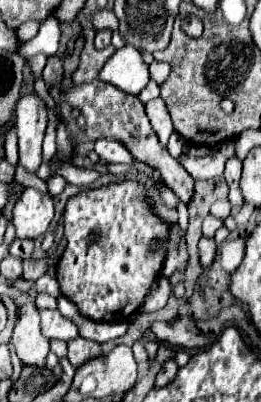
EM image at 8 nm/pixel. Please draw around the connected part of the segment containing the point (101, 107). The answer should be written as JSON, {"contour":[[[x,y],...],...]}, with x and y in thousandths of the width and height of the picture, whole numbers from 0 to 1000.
{"contour":[[[349,201],[326,211],[295,211],[264,226],[249,226],[257,256],[280,261],[287,271],[310,276],[310,286],[326,286],[333,296],[333,341],[341,346],[387,346],[387,341],[418,341],[418,346],[448,346],[479,361],[494,361],[494,376],[517,386],[525,400],[556,400],[571,405],[594,425],[617,430],[632,460],[648,470],[663,470],[686,495],[724,510],[732,490],[739,490],[739,440],[693,415],[693,405],[678,396],[663,396],[648,386],[648,376],[632,366],[617,366],[594,326],[571,311],[571,296],[556,286],[556,261],[494,231],[448,226],[448,216],[395,206],[395,201]]]}

